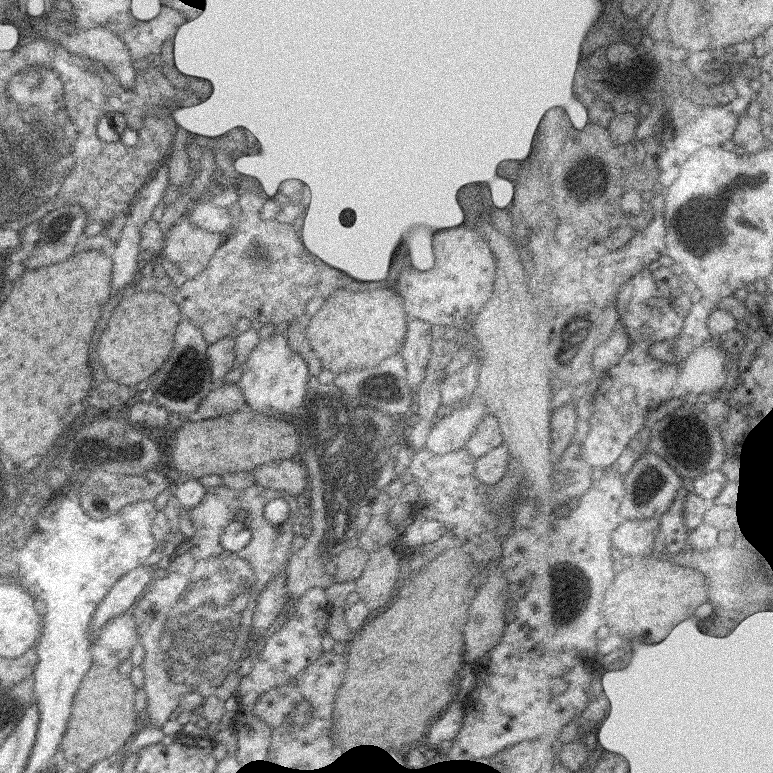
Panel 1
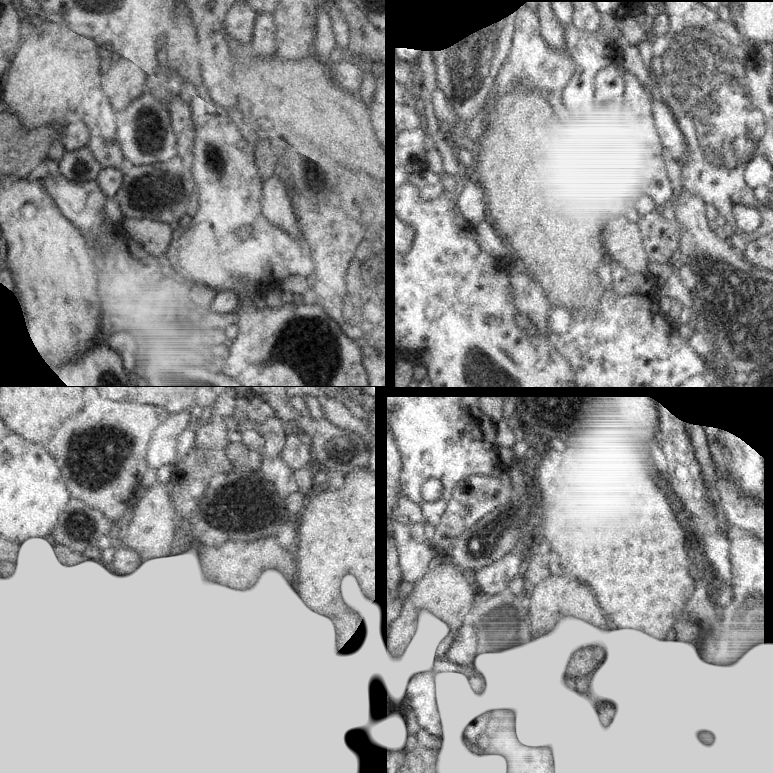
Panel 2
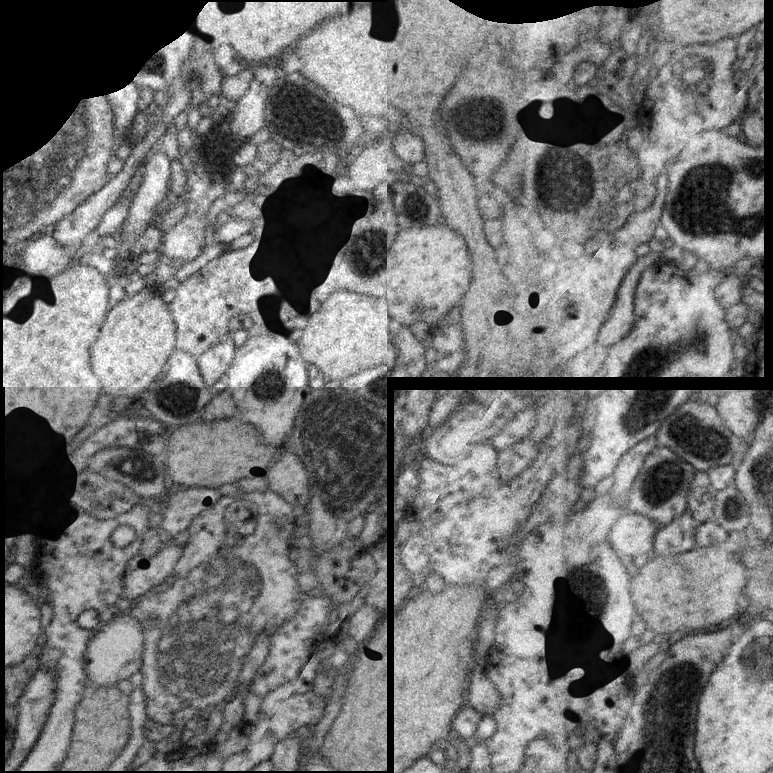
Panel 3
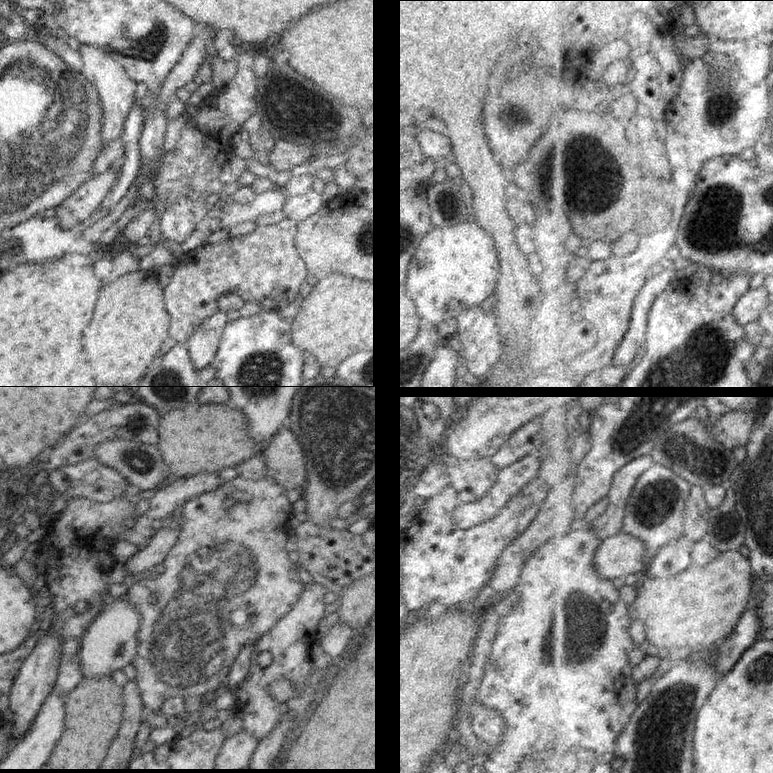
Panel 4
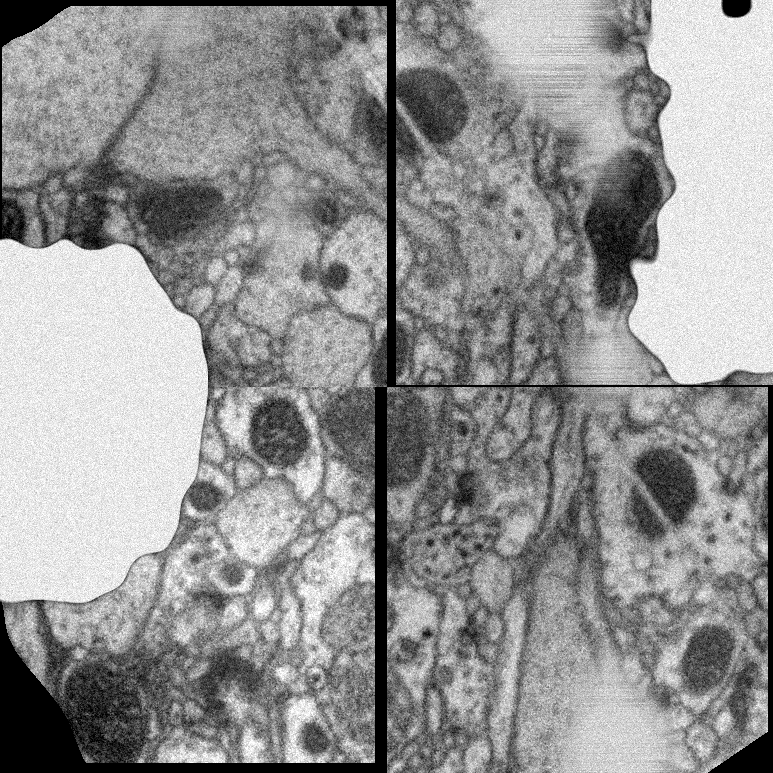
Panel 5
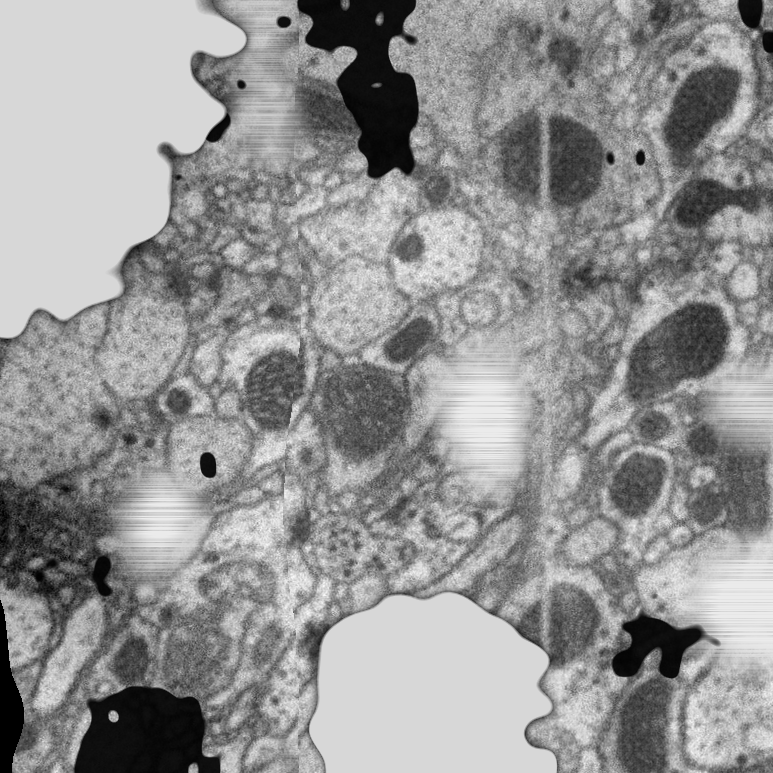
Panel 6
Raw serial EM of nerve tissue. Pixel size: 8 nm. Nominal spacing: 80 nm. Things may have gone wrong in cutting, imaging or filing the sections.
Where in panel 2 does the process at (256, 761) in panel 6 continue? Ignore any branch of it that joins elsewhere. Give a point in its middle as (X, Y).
(585, 17)

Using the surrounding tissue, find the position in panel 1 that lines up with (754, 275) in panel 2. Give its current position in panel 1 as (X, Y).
(316, 468)

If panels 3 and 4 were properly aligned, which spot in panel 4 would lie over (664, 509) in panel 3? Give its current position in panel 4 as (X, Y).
(661, 527)

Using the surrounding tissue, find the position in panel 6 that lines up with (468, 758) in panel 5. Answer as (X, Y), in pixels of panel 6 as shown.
(250, 754)

